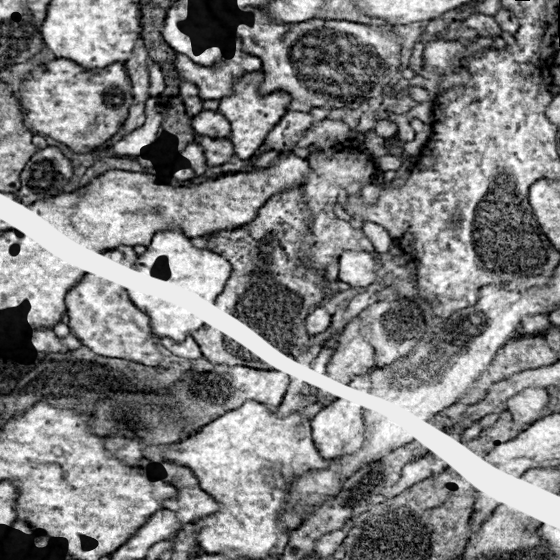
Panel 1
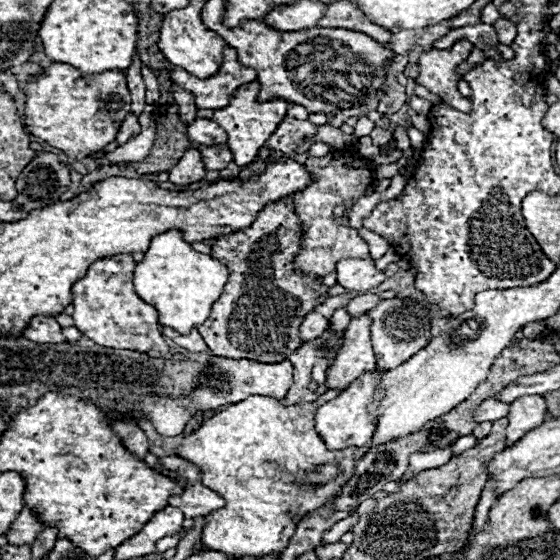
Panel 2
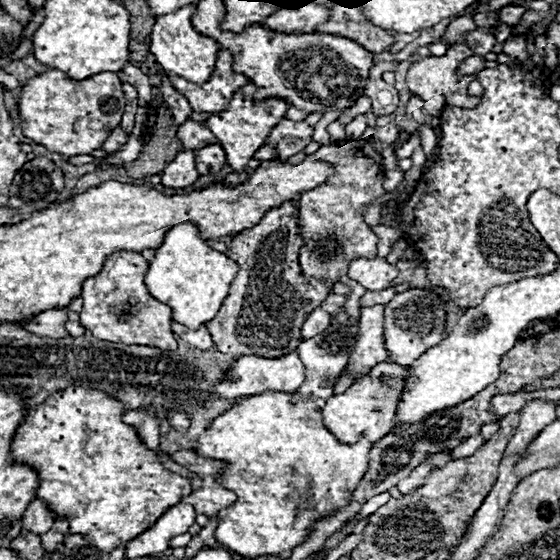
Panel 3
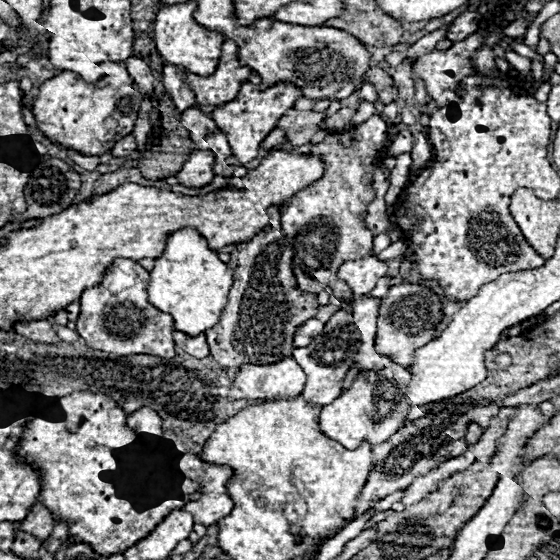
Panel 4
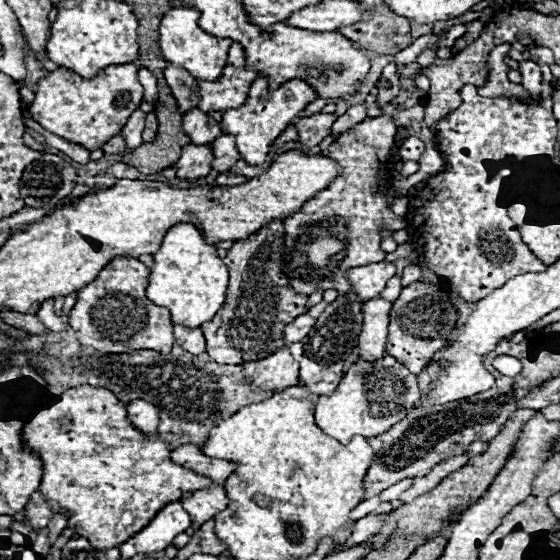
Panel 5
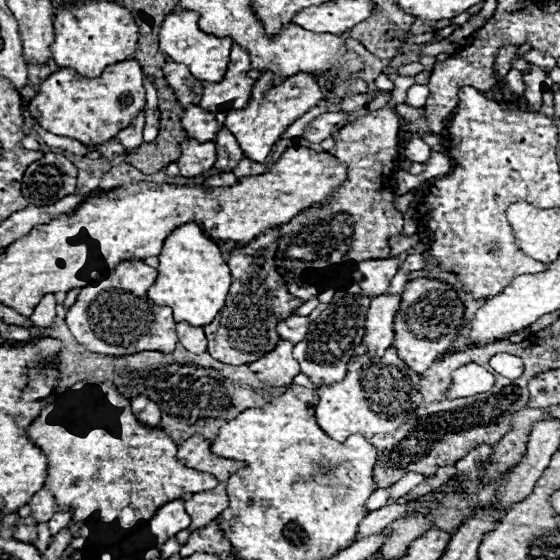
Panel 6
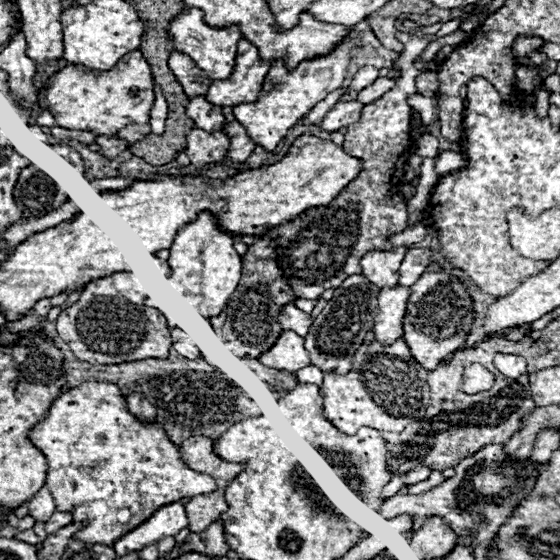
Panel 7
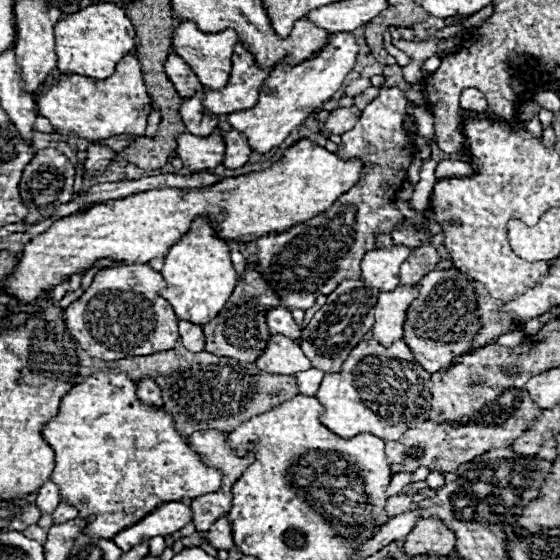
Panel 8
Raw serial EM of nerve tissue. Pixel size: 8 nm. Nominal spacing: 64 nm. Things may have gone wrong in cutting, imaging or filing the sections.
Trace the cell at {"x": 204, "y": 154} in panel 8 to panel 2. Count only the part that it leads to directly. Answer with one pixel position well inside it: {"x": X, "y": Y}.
{"x": 191, "y": 168}

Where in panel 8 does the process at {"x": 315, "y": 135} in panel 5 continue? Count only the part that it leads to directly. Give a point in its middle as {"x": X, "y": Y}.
{"x": 342, "y": 119}

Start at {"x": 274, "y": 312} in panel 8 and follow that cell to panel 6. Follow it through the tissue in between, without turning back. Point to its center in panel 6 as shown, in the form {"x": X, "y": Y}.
{"x": 293, "y": 328}

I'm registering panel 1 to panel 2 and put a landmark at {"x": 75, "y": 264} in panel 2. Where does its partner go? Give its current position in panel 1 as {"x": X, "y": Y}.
{"x": 70, "y": 273}

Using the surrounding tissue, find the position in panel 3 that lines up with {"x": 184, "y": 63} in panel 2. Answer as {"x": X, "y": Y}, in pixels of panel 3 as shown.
{"x": 176, "y": 67}

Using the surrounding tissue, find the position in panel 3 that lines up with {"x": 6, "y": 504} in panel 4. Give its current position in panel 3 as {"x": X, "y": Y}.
{"x": 9, "y": 495}

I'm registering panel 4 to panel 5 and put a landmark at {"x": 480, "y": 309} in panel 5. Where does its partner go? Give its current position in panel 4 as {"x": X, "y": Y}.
{"x": 475, "y": 304}

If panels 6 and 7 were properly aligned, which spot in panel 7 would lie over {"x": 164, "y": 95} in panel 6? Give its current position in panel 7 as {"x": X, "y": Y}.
{"x": 170, "y": 89}

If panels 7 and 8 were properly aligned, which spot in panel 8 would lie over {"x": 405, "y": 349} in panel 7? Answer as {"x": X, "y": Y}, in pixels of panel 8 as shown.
{"x": 401, "y": 353}

